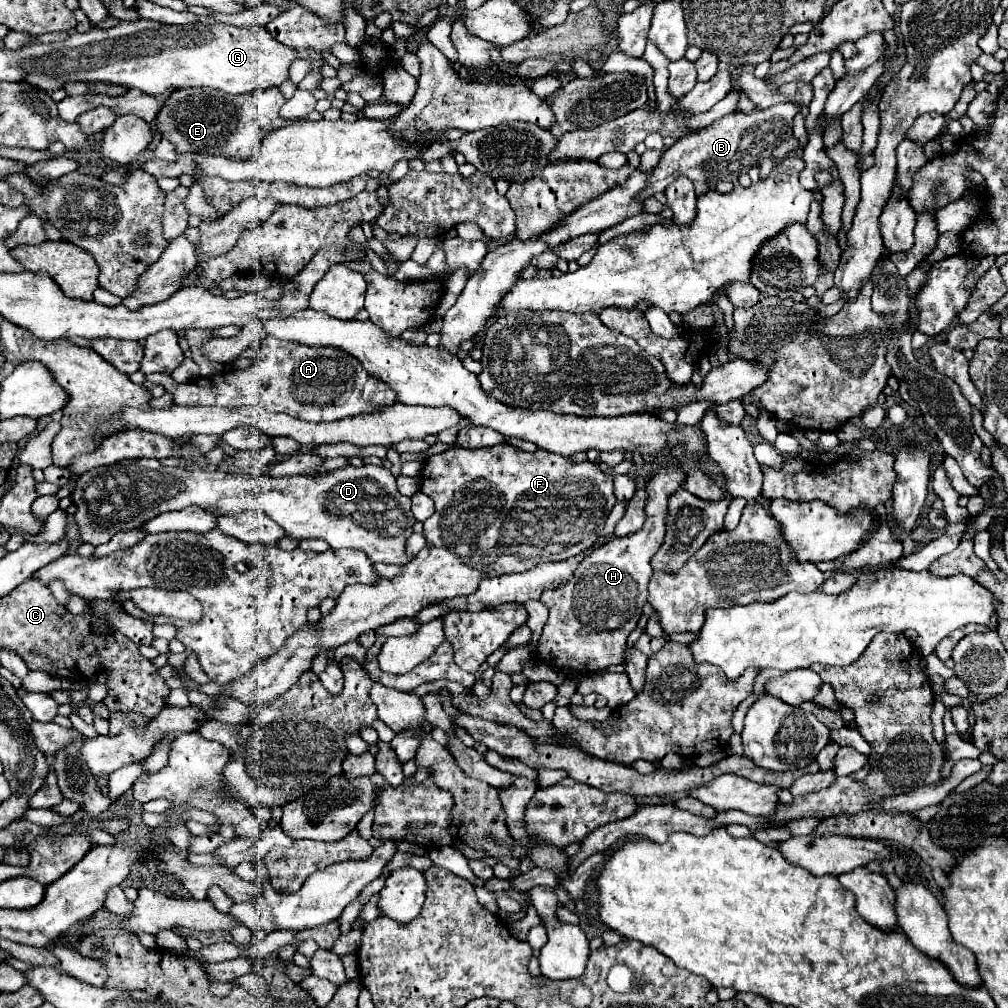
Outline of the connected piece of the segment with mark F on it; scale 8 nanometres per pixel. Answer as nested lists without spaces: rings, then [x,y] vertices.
[[[508,443],[479,449],[453,447],[429,457],[421,473],[421,491],[435,501],[435,513],[425,521],[423,533],[427,537],[427,547],[419,551],[417,559],[403,565],[399,575],[393,579],[379,579],[375,585],[349,585],[329,615],[323,615],[319,623],[309,623],[307,629],[291,635],[279,653],[255,665],[255,669],[245,673],[243,679],[227,683],[225,697],[237,699],[245,705],[269,705],[311,669],[311,661],[321,651],[327,653],[337,649],[339,645],[357,639],[361,633],[375,631],[377,627],[401,617],[415,617],[423,607],[437,605],[439,601],[467,597],[479,589],[483,577],[527,571],[543,561],[569,559],[595,543],[617,501],[613,493],[613,477],[607,477],[597,463],[589,459],[575,463],[571,457],[551,455],[541,449],[525,452]]]

